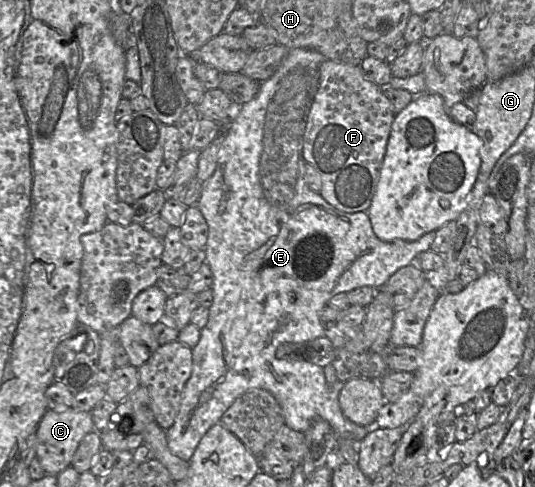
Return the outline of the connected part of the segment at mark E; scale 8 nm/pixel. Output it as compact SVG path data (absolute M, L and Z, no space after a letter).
M294 48L287 52L277 71L267 80L260 82L259 90L252 100L241 105L238 115L231 123L226 137L217 155L217 165L212 176L203 182L200 198L196 204L208 225L208 238L204 248L206 263L213 274L213 302L209 307L207 324L201 329L200 339L192 348L192 370L185 385L178 413L173 425L166 430L167 443L171 453L189 462L201 438L215 424L220 423L222 415L233 402L251 389L265 389L279 402L284 416L285 425L295 431L306 433L317 420L325 420L332 427L339 439L350 439L359 443L364 437L378 429L376 420L368 426L360 426L348 420L339 405L339 392L344 382L337 381L330 385L324 373L324 368L309 362L312 355L307 351L308 343L325 337L321 324L321 312L329 300L340 293L349 293L357 288L368 286L380 289L389 278L400 268L414 264L414 259L422 252L430 250L435 239L435 231L424 234L416 241L394 240L381 241L373 232L367 212L345 213L328 204L319 193L313 192L305 182L305 161L303 158L303 138L306 130L309 112L319 87L319 68L327 60L321 53L306 49Z

